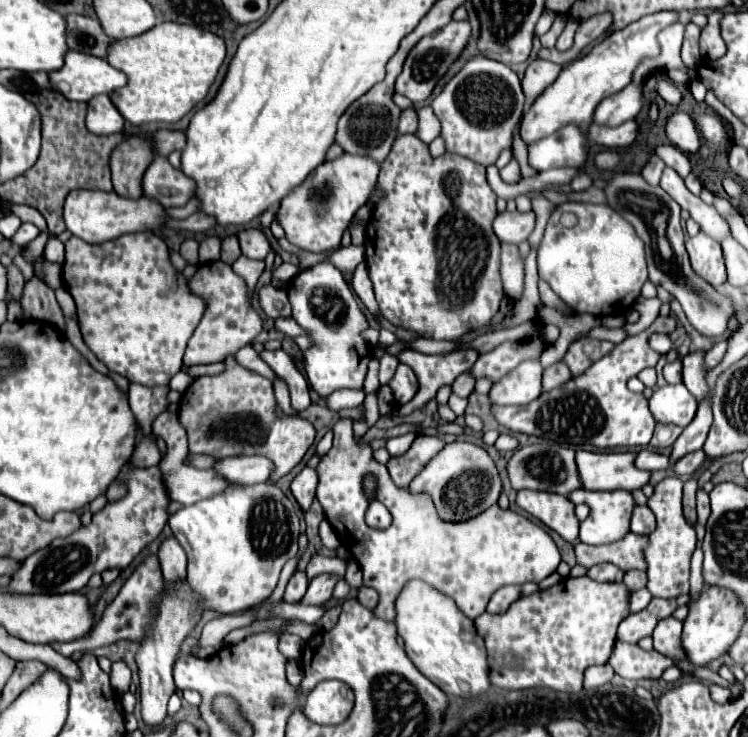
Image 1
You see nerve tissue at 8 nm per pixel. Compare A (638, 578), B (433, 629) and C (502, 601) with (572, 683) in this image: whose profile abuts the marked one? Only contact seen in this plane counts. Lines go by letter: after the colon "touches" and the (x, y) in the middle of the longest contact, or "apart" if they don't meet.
A: touches (626, 587)
B: touches (485, 651)
C: touches (511, 604)

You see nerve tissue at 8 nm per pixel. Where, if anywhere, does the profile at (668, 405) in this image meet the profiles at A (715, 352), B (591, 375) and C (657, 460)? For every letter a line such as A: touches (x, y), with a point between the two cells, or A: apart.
A: apart
B: touches (651, 412)
C: apart

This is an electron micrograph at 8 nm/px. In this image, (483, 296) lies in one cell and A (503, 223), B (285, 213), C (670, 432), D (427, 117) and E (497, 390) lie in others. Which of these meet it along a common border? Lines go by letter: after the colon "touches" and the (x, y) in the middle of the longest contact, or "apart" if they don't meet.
A: touches (493, 229)
B: touches (377, 174)
C: apart
D: touches (420, 139)
E: apart

